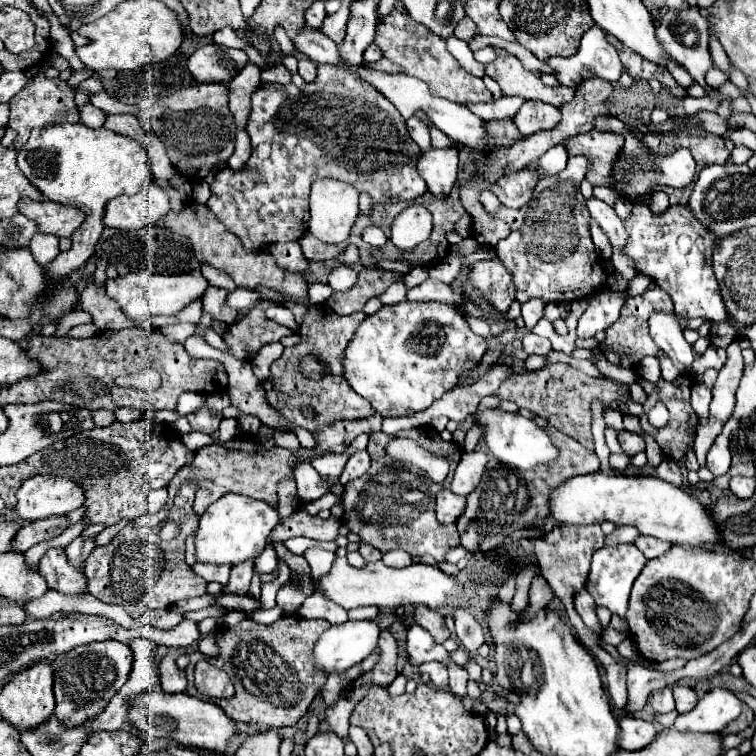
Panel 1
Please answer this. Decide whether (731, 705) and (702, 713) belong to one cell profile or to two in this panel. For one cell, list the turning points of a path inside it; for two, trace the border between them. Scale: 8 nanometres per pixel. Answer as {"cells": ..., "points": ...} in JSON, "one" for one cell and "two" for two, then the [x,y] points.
{"cells":"one","points":[[710,709]]}

